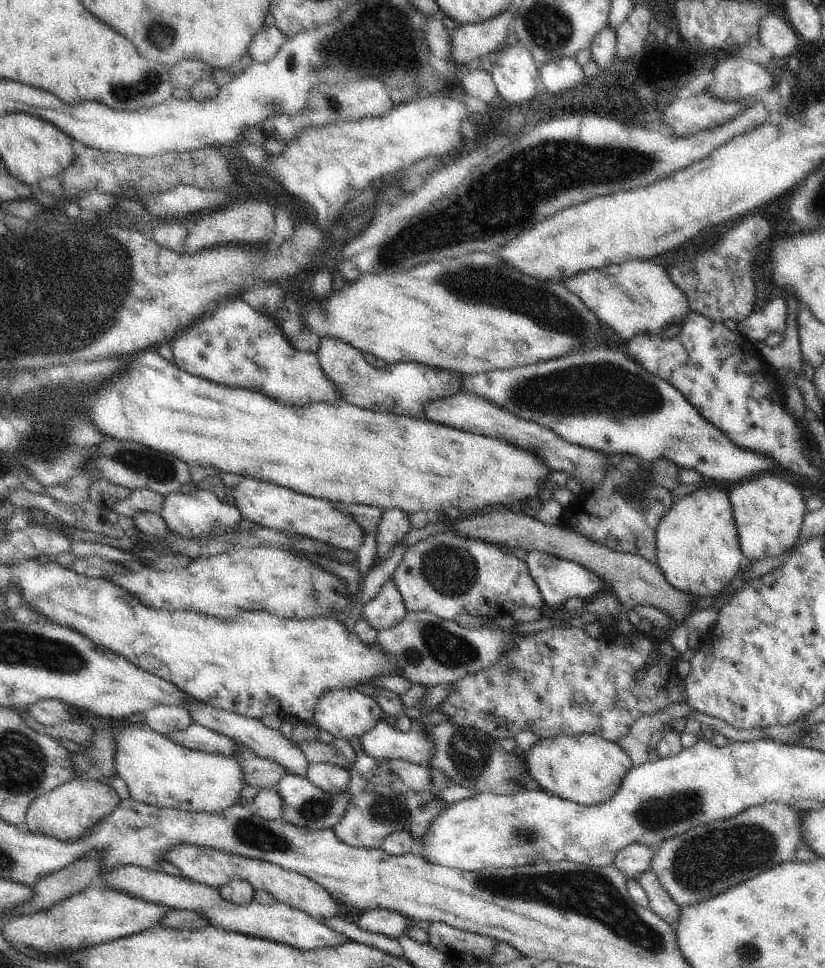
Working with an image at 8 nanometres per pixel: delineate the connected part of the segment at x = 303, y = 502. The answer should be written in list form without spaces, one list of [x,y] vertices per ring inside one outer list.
[[[244,477],[242,482],[232,490],[234,497],[234,505],[241,513],[242,519],[246,518],[248,522],[260,524],[262,527],[268,529],[276,529],[277,531],[287,531],[292,534],[301,535],[310,539],[315,539],[324,542],[327,546],[334,549],[357,552],[360,546],[364,543],[364,530],[360,524],[356,523],[352,514],[344,514],[340,510],[333,508],[333,503],[325,500],[318,499],[317,497],[310,497],[287,487],[276,485],[269,481],[262,481],[261,479],[254,479],[251,477]]]

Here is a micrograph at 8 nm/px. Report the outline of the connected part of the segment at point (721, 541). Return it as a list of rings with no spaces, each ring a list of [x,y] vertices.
[[[700,488],[692,494],[681,493],[660,521],[655,539],[657,564],[664,578],[674,588],[694,598],[720,594],[745,563],[729,493],[718,488]]]

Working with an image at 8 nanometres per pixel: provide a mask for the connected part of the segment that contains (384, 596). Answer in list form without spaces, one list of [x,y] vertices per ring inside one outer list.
[[[392,580],[384,584],[378,595],[363,608],[364,620],[374,628],[382,631],[402,622],[408,614],[404,598],[399,593],[396,582]]]

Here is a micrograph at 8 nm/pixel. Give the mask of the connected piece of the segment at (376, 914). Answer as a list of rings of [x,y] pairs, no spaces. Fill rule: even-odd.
[[[376,908],[376,910],[364,912],[355,923],[364,930],[385,934],[386,936],[390,936],[390,938],[397,939],[401,934],[406,932],[408,919],[406,916],[400,916],[398,912]]]

